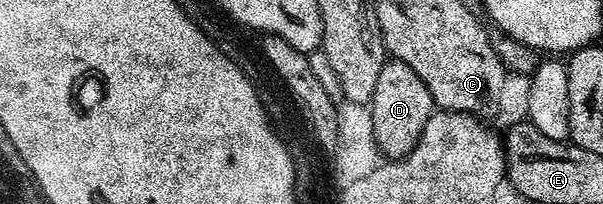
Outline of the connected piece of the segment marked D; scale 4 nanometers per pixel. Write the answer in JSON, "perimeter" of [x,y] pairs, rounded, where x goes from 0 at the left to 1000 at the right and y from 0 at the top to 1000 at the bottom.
{"perimeter":[[[645,284],[633,319],[633,358],[627,358],[627,417],[620,417],[614,539],[619,652],[630,750],[655,789],[678,760],[687,730],[706,593],[718,554],[720,510],[713,436],[706,436],[700,377],[693,377],[680,319]]]}

